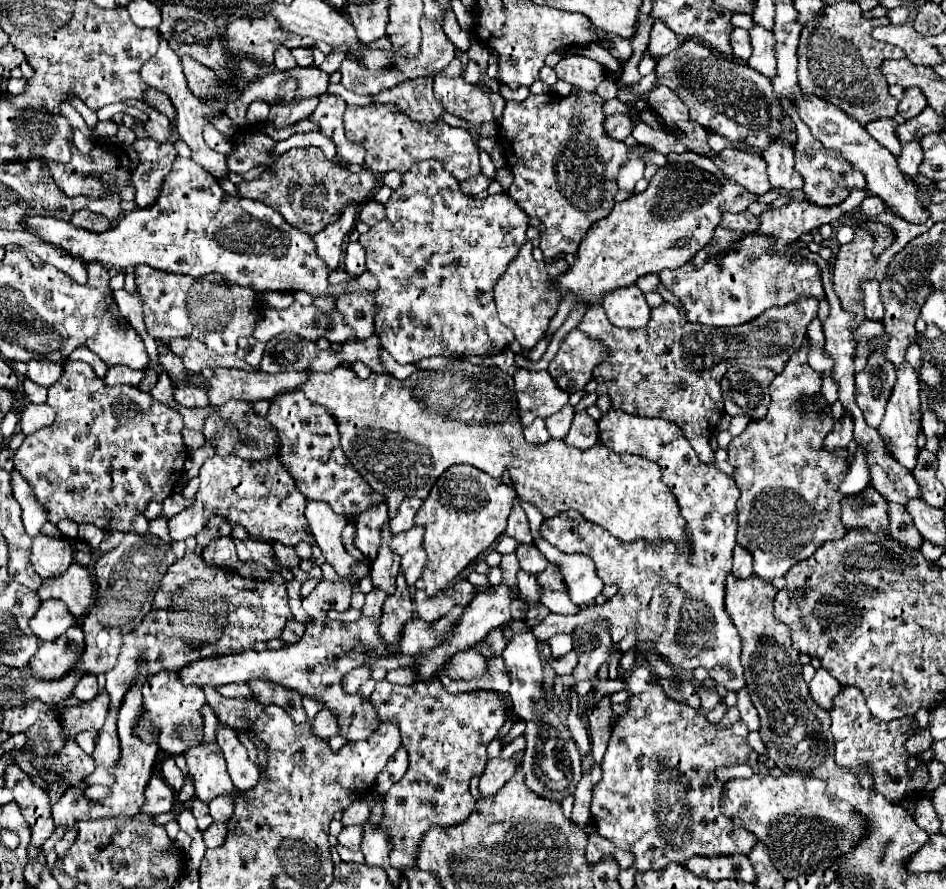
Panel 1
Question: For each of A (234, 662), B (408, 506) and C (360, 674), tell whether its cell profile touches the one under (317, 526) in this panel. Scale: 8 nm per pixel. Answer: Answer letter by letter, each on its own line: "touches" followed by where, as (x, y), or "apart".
A: touches (349, 589)
B: apart
C: apart

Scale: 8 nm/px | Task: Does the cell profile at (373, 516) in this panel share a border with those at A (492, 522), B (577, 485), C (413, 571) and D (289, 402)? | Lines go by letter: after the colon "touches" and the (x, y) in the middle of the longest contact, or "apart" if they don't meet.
A: apart
B: touches (387, 510)
C: apart
D: touches (371, 505)

